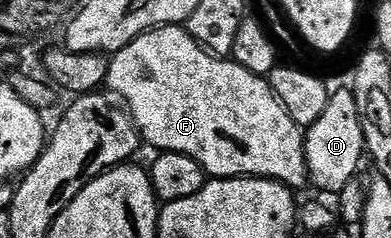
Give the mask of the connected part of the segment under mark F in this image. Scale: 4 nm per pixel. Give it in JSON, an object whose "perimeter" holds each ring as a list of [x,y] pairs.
{"perimeter":[[[160,25],[157,29],[150,29],[147,33],[142,33],[137,39],[133,39],[123,49],[118,49],[109,60],[109,71],[107,72],[106,88],[112,94],[120,93],[123,96],[122,104],[135,122],[135,128],[139,130],[140,138],[147,141],[155,148],[155,151],[165,153],[180,153],[189,155],[198,165],[205,170],[212,178],[220,177],[266,177],[269,181],[282,181],[288,189],[299,191],[304,184],[308,184],[307,164],[305,163],[305,151],[303,150],[304,130],[285,111],[285,107],[275,98],[275,92],[271,90],[270,84],[264,78],[253,75],[253,71],[245,71],[245,67],[238,65],[236,61],[214,57],[207,50],[201,48],[190,35],[187,34],[183,25]]]}

